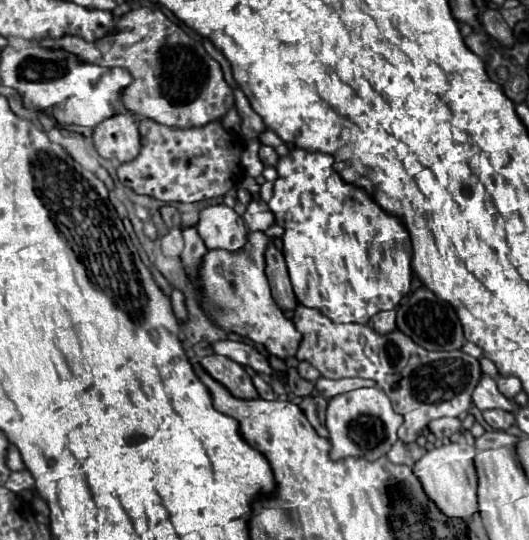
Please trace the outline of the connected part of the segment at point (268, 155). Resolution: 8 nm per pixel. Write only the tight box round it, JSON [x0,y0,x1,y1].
[259,145,279,165]

